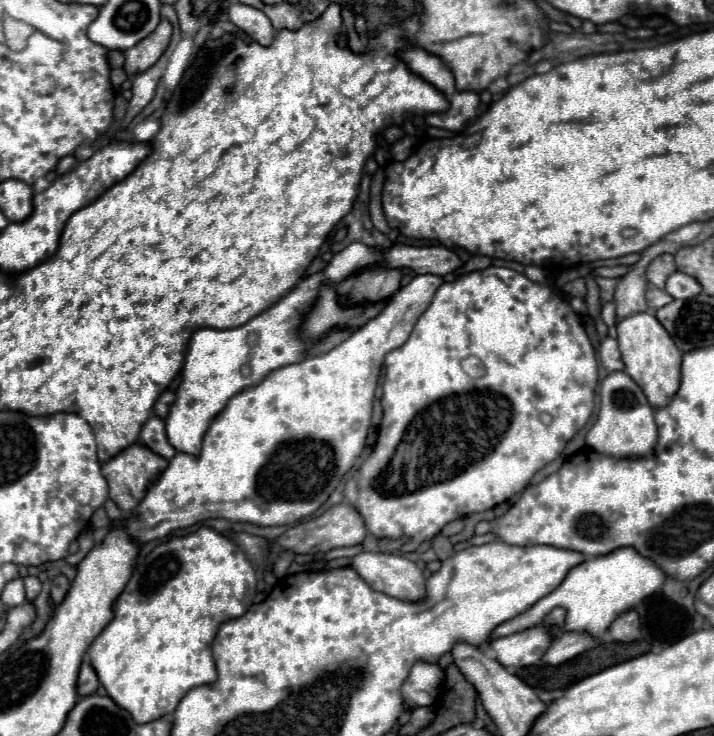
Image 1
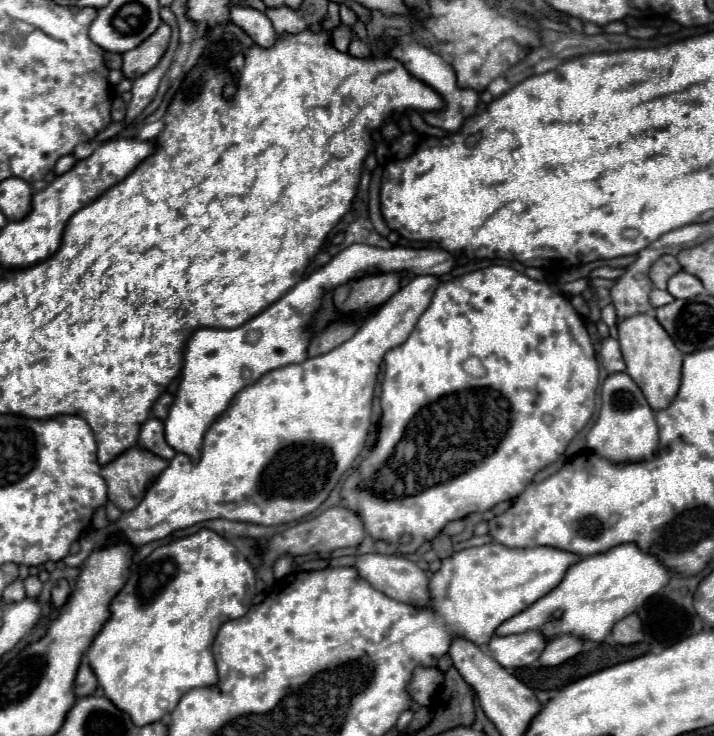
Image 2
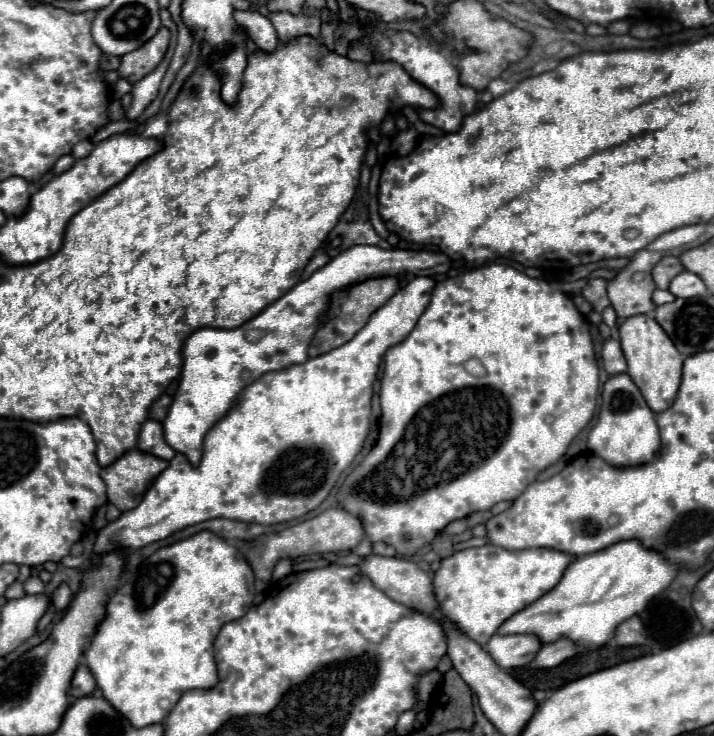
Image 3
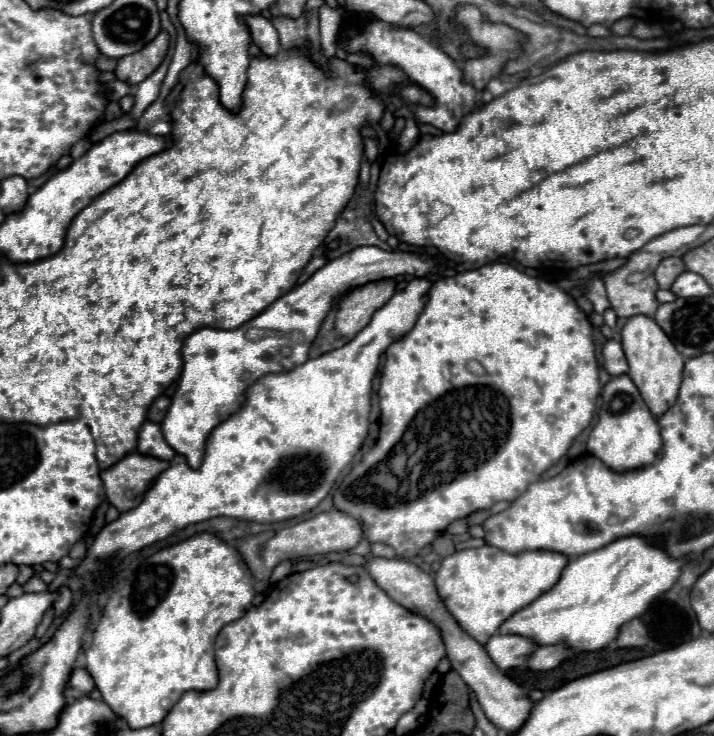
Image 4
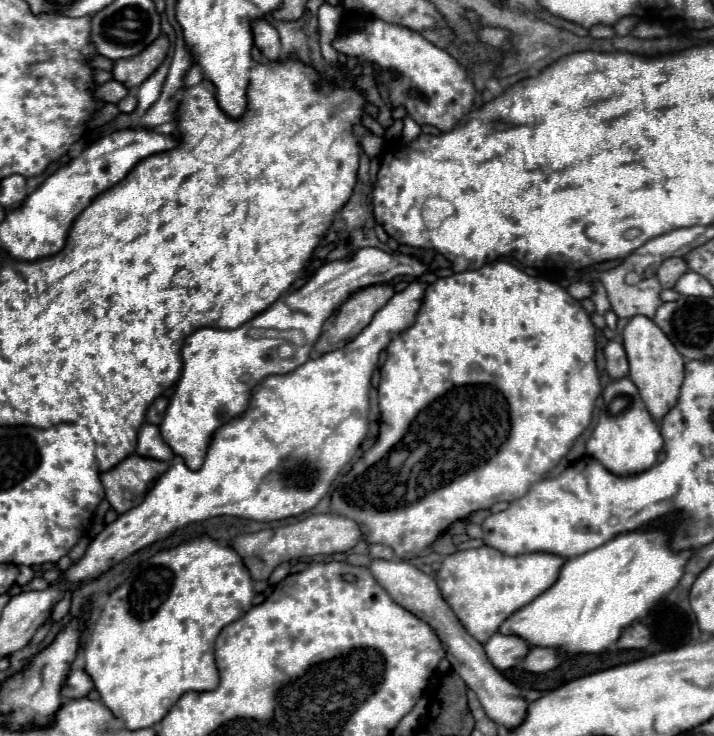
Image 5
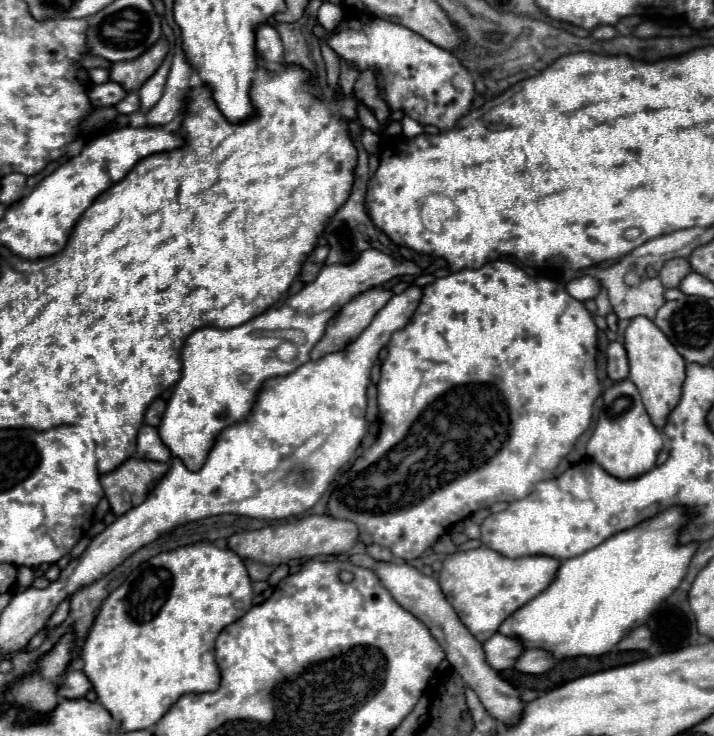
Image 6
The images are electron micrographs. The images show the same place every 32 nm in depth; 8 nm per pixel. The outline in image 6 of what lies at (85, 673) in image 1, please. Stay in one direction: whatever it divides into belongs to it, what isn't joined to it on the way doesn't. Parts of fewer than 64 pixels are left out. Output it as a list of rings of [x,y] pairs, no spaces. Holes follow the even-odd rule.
[[[68,670],[60,682],[60,688],[58,688],[58,696],[60,698],[84,698],[86,692],[92,688],[88,676],[80,670]]]

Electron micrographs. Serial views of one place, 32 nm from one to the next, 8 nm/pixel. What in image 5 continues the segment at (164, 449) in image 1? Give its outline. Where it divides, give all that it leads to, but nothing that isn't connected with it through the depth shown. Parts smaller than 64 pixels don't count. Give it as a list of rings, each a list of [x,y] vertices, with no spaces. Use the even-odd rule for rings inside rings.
[[[148,422],[142,424],[142,428],[138,432],[136,454],[146,456],[146,458],[156,458],[156,460],[166,460],[166,462],[170,462],[174,458],[174,452],[160,436],[160,428],[154,424],[148,424]]]

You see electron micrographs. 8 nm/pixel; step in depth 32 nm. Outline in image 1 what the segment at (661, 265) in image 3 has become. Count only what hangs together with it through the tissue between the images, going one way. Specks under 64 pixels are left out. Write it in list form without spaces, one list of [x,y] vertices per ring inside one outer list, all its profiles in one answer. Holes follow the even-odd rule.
[[[662,254],[656,260],[652,260],[646,268],[646,278],[652,286],[656,288],[664,288],[666,278],[676,272],[676,264],[674,264],[674,256],[672,254]]]

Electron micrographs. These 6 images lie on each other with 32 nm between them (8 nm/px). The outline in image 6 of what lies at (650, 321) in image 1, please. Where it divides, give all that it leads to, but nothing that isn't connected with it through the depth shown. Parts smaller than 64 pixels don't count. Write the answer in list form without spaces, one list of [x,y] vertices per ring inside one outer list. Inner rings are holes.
[[[636,316],[630,320],[624,332],[624,348],[628,352],[628,362],[630,362],[628,378],[636,384],[652,422],[658,428],[662,428],[664,420],[668,418],[668,412],[672,412],[672,408],[676,408],[680,400],[680,392],[686,376],[686,362],[676,352],[676,348],[672,348],[672,342],[664,336],[664,332],[660,332],[660,328],[656,328],[656,324],[646,316]]]

